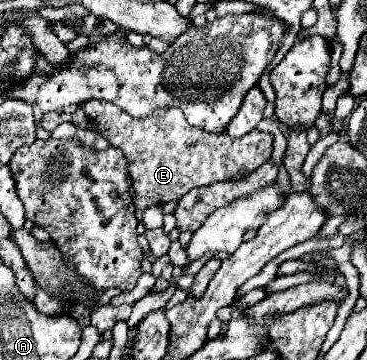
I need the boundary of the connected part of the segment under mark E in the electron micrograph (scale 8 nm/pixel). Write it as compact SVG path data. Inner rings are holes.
M86 100L78 104L74 114L48 112L42 116L40 126L54 130L58 124L70 122L82 130L94 130L104 136L112 146L120 148L128 158L128 172L136 188L136 216L142 218L142 208L164 204L182 198L188 190L210 186L214 182L232 180L238 174L252 174L272 154L272 134L252 130L246 136L232 138L226 132L206 132L190 126L178 108L156 108L150 116L134 118L122 108L106 100Z

